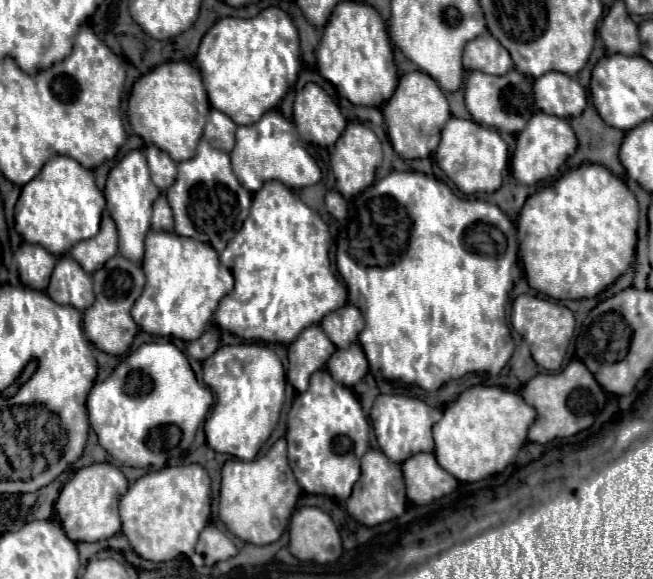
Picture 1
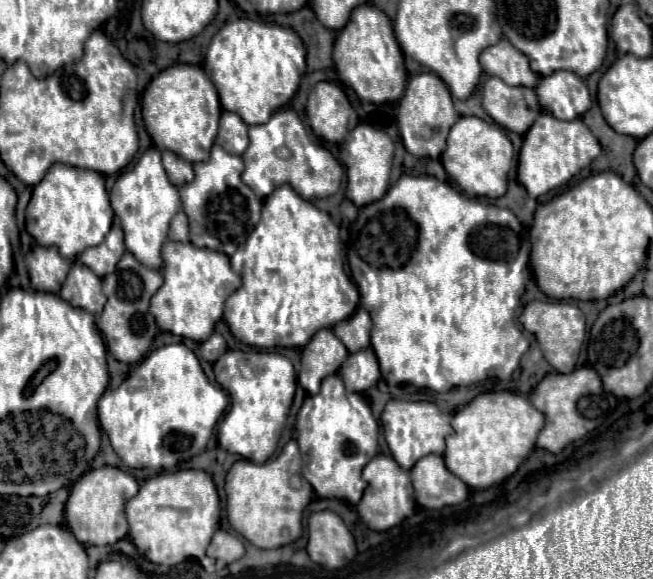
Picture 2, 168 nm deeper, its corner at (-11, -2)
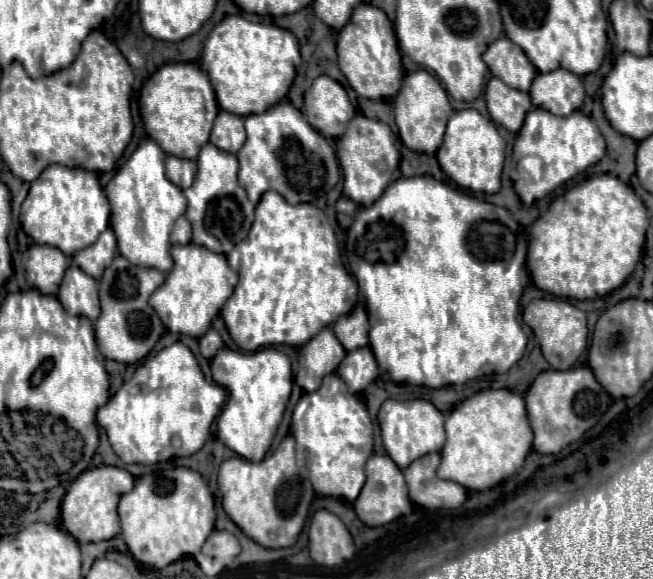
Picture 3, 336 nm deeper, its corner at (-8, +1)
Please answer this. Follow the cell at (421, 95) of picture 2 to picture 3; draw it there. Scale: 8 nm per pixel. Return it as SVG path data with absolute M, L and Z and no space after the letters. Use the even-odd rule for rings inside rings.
M414 71L406 75L404 85L396 97L396 125L402 143L418 153L434 155L442 143L444 127L452 115L452 107L444 87L428 71Z

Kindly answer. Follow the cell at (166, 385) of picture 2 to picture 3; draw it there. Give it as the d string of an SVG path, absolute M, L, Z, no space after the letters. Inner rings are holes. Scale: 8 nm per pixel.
M178 341L146 359L134 377L100 407L96 421L106 429L114 453L124 463L154 465L200 451L224 399L226 391L204 377L194 353Z

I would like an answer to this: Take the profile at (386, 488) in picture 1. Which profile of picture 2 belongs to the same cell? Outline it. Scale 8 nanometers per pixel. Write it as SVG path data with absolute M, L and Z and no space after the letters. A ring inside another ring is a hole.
M375 456L365 468L363 468L363 478L367 480L367 492L363 494L361 502L357 504L357 512L361 520L371 528L371 530L389 530L403 522L407 516L413 514L415 510L415 500L411 494L411 480L409 472L403 470L391 456Z

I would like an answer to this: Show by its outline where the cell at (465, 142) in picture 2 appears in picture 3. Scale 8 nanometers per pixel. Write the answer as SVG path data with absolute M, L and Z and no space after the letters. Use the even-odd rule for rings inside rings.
M476 109L456 111L446 127L444 143L438 149L436 157L444 173L460 187L482 193L498 193L500 191L500 175L504 165L504 149L506 141L494 127L490 119L484 119Z

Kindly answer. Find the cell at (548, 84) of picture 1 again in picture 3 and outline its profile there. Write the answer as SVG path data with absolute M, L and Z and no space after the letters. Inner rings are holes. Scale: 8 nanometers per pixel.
M556 69L550 73L540 73L532 81L530 99L534 107L544 107L554 115L570 115L582 107L584 85L572 71Z

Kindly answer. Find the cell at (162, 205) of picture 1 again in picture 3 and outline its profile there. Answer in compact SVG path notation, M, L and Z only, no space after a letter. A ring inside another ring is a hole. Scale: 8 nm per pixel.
M186 217L176 219L176 223L174 223L174 227L172 227L170 241L172 241L172 243L190 243L190 237L192 237L192 231L190 231L188 219L186 219Z

